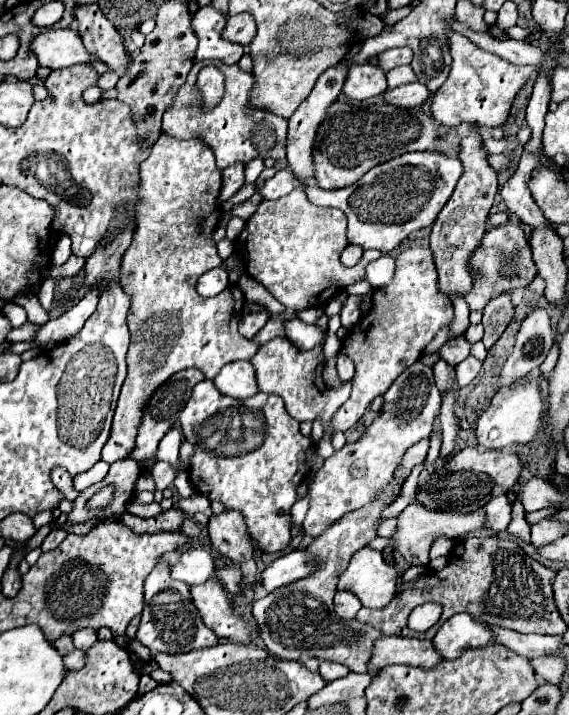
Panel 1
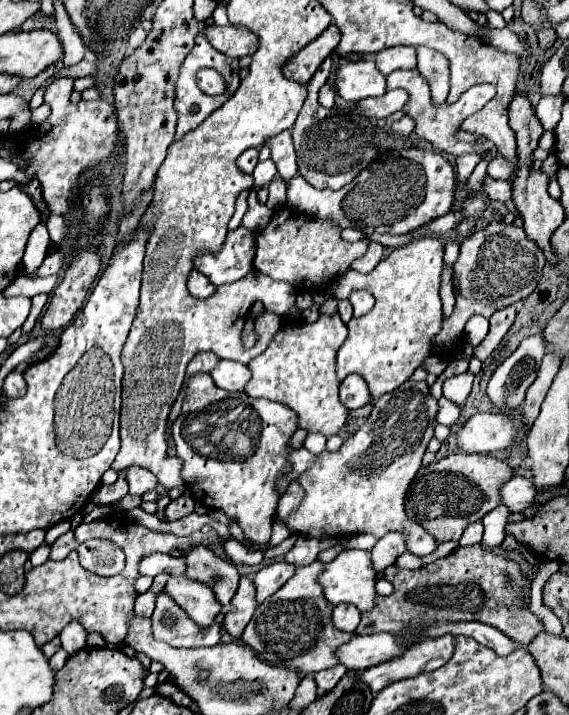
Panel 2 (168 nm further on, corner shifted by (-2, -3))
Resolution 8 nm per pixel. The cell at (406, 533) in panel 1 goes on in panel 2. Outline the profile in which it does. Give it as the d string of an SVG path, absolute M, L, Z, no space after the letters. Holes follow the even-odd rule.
M387 533L383 539L379 539L371 551L371 563L375 571L385 571L385 567L393 565L395 559L405 551L403 535L401 533Z

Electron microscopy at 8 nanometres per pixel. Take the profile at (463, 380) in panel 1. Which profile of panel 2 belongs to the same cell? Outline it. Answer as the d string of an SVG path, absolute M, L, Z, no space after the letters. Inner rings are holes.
M471 373L453 375L453 377L443 381L443 397L447 397L449 401L453 401L455 405L461 407L471 393L471 385L473 385L473 375Z

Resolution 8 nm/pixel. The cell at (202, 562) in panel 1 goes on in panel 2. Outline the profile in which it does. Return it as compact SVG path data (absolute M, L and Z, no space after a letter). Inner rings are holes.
M151 553L141 559L139 563L139 573L155 577L159 573L169 573L169 575L183 575L185 573L185 559L173 559L165 553Z

